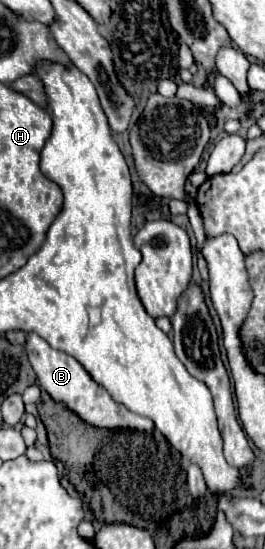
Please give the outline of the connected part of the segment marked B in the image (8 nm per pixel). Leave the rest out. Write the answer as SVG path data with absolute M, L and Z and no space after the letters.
M37 334L27 336L25 350L27 350L29 362L31 362L31 366L33 366L35 374L37 374L37 380L39 380L41 388L53 400L59 400L71 412L75 412L85 424L95 426L95 428L109 428L109 430L113 430L113 428L133 428L133 430L143 430L143 432L153 430L153 422L149 418L139 416L135 412L129 412L125 406L113 402L111 396L105 392L105 388L101 388L97 382L93 382L93 378L85 372L85 368L73 356L51 348Z

